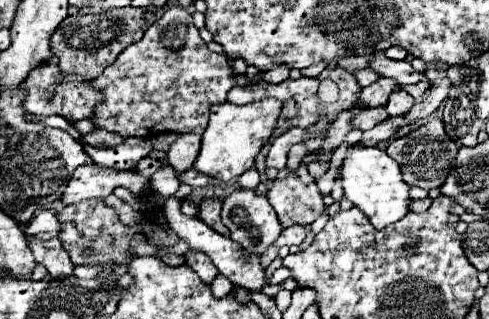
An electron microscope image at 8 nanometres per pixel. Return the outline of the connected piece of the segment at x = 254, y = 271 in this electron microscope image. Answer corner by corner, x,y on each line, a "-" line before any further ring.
168,198
166,204
164,204
164,214
166,214
166,220
168,220
168,226
182,238
188,242
190,250
200,250
204,252
206,256
212,258
214,266
220,270
220,274
224,274
228,280
232,280
236,286
242,286
242,288
248,288
248,290
262,290
262,286
266,284
266,278
264,278
264,270
260,266
260,260
256,254
250,254
250,260
244,262
240,256
244,254
244,250
238,246
238,242
218,234
216,230
208,228
200,218
190,218
190,216
184,216
180,212
180,204
182,200
180,198

